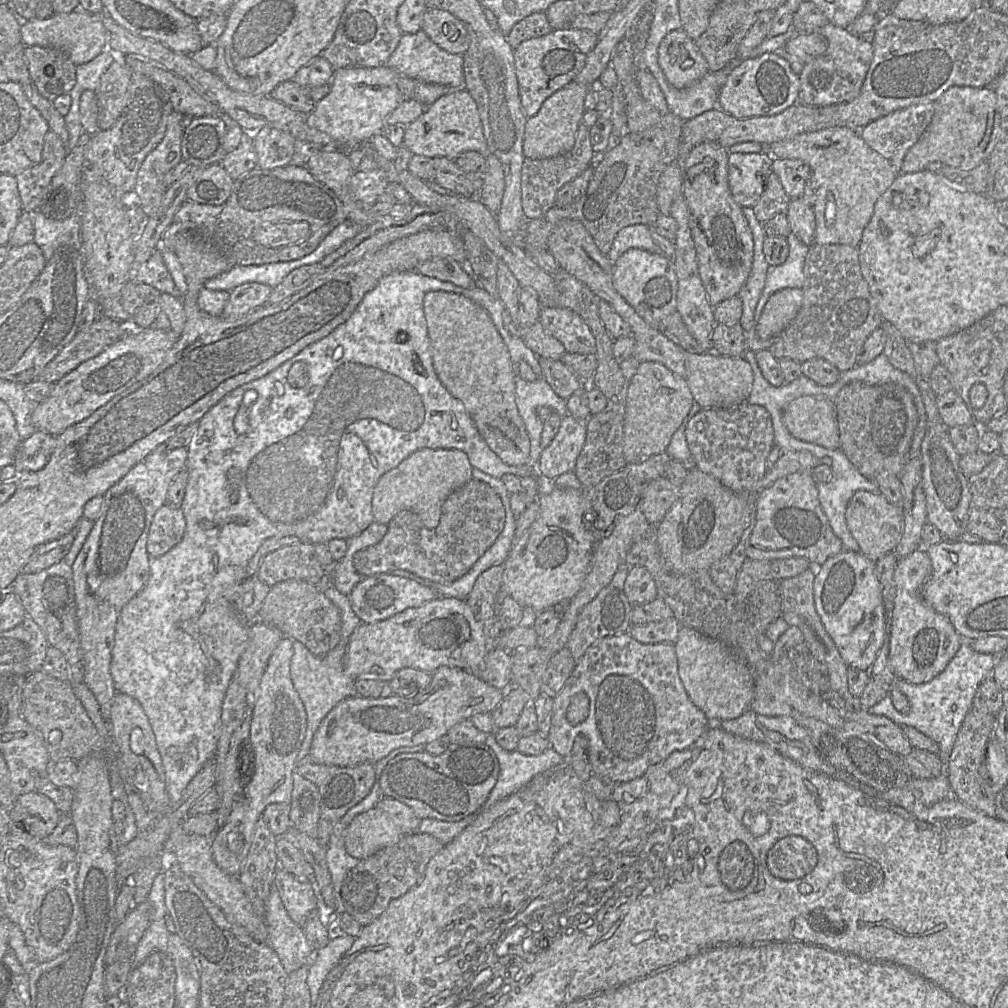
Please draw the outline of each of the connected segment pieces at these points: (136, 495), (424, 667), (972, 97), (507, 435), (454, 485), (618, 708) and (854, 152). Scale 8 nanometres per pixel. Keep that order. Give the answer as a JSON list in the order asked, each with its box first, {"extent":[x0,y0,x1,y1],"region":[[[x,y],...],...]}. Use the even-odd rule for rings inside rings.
[{"extent":[71,448,187,721],"region":[[[176,448],[167,453],[152,452],[111,486],[103,496],[101,513],[93,522],[92,529],[71,566],[84,664],[84,683],[94,694],[106,721],[108,707],[116,693],[111,675],[116,622],[124,605],[138,594],[148,581],[151,563],[151,557],[147,552],[148,531],[154,514],[167,502],[167,491],[171,481],[186,468],[187,457],[187,448]]]},{"extent":[343,597,495,682],"region":[[[438,597],[386,620],[361,623],[349,638],[343,667],[345,674],[354,679],[369,677],[382,682],[389,682],[404,668],[433,673],[441,666],[458,667],[481,678],[484,659],[495,641],[484,634],[465,600]]]},{"extent":[901,85,1000,172],"region":[[[993,85],[951,86],[934,102],[932,119],[919,140],[907,151],[901,172],[923,171],[932,162],[942,162],[961,170],[976,167],[989,159],[999,136],[1000,122]]]},{"extent":[423,292,530,465],"region":[[[428,292],[423,311],[434,370],[447,391],[462,402],[489,448],[507,465],[528,461],[530,439],[515,400],[517,366],[489,313],[456,293]]]},{"extent":[372,448,472,529],"region":[[[429,448],[415,451],[379,479],[372,498],[374,521],[388,525],[398,513],[409,510],[417,514],[428,529],[435,529],[440,522],[443,503],[452,492],[472,479],[472,470],[463,451]]]},{"extent":[547,632,710,783],"region":[[[626,632],[597,640],[587,649],[582,658],[576,663],[575,668],[567,682],[560,692],[553,698],[552,720],[547,738],[549,740],[550,747],[552,747],[563,758],[566,758],[572,752],[577,736],[582,735],[582,737],[585,737],[587,741],[586,754],[588,757],[591,773],[602,778],[603,780],[609,780],[612,783],[623,783],[642,776],[651,766],[662,762],[673,752],[689,748],[700,736],[707,731],[709,726],[710,721],[707,719],[705,714],[689,699],[687,692],[685,691],[685,688],[680,680],[675,644],[643,644],[632,638],[631,635]],[[579,692],[584,692],[589,697],[589,715],[583,722],[579,724],[572,724],[567,718],[567,711],[572,698]]]},{"extent":[767,127,898,247],"region":[[[833,127],[805,132],[770,144],[767,149],[773,158],[805,162],[817,183],[813,205],[816,244],[844,244],[857,247],[870,221],[879,196],[898,176],[891,164],[871,149],[859,135],[846,127]]]}]

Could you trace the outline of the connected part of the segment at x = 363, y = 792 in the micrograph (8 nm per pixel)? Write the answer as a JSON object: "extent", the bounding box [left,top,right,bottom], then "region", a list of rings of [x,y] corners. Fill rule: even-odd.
{"extent":[296,755,376,850],"region":[[[307,755],[300,762],[297,762],[296,771],[316,785],[320,793],[320,817],[316,840],[326,850],[335,825],[350,808],[362,801],[371,791],[376,776],[375,764],[363,763],[351,767],[316,764]]]}

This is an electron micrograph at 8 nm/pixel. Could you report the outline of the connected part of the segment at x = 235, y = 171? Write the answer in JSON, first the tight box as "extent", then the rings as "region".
{"extent":[220,131,257,180],"region":[[[245,131],[236,149],[228,152],[220,162],[228,175],[236,180],[257,167],[257,153],[254,147],[253,134]]]}

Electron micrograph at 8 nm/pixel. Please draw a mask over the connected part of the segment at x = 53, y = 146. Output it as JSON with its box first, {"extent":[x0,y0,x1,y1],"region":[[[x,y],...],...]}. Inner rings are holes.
{"extent":[16,129,68,212],"region":[[[50,129],[44,136],[42,160],[16,175],[23,210],[34,212],[41,207],[54,175],[62,167],[68,148]]]}

